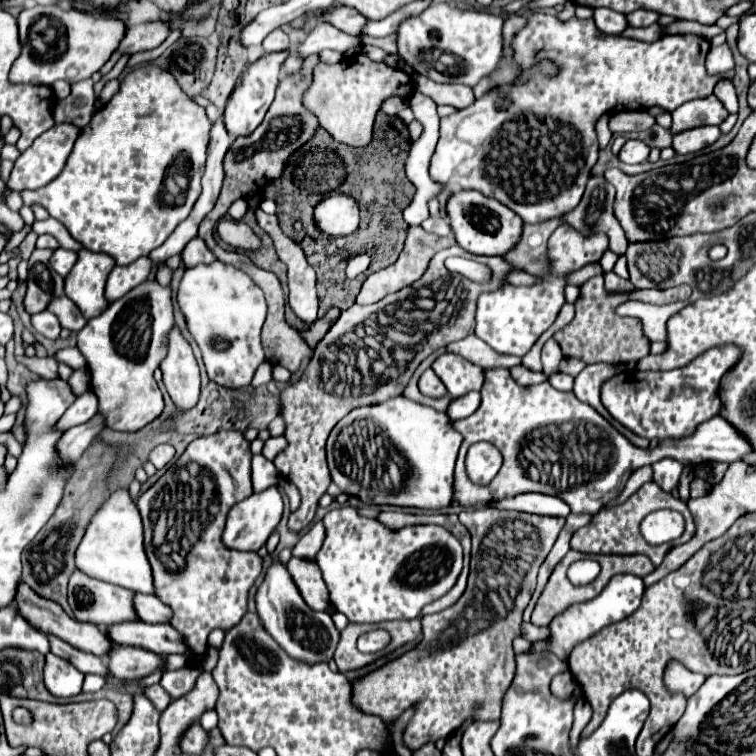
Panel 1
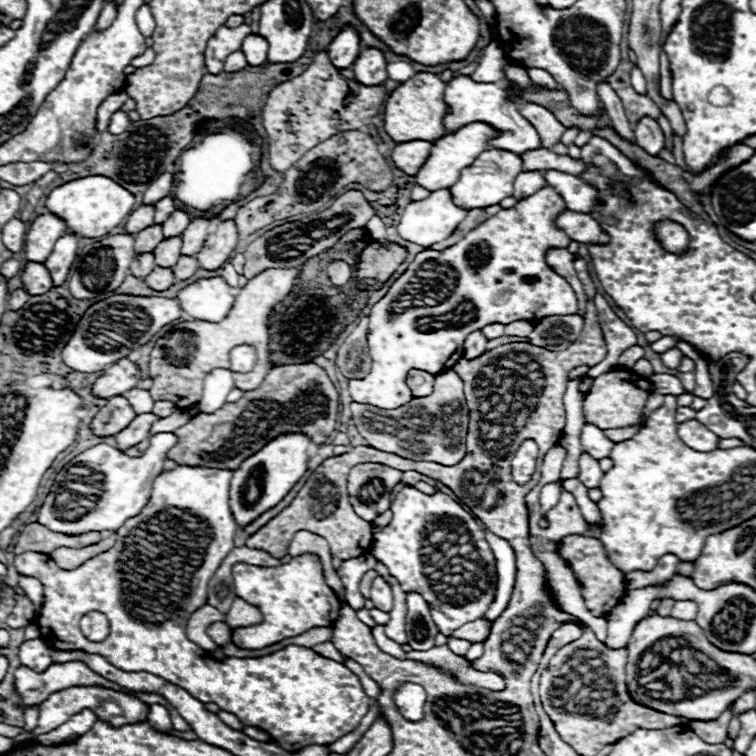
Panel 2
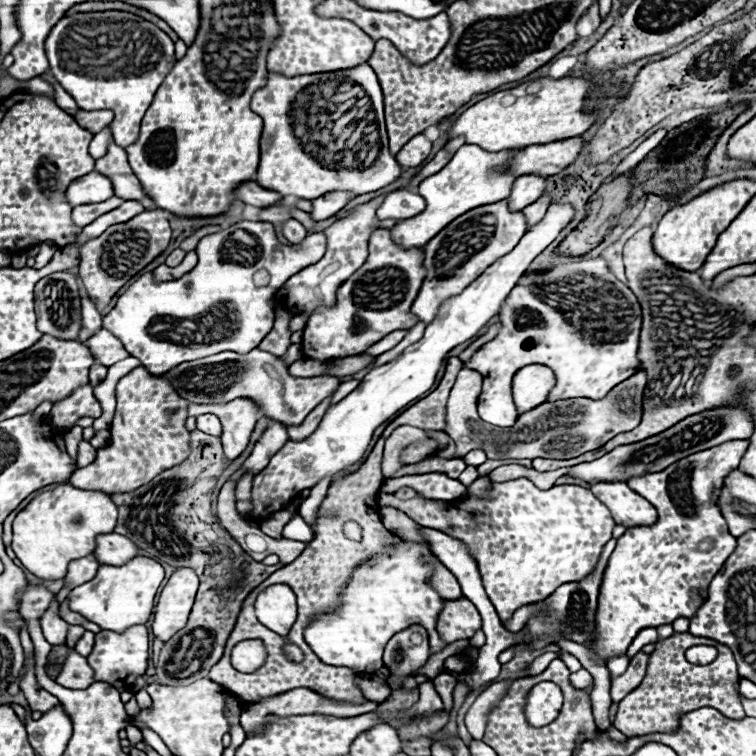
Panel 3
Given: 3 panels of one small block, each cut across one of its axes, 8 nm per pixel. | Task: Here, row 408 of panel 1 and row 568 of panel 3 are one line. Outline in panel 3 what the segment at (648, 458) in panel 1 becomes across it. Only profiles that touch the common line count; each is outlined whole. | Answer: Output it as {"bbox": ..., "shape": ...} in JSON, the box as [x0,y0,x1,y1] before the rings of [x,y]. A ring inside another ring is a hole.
{"bbox":[378,478,616,622],"shape":[[[518,478],[510,482],[492,482],[484,498],[468,494],[452,502],[426,498],[398,500],[394,494],[380,490],[378,506],[396,508],[414,522],[418,522],[420,526],[440,530],[464,542],[478,564],[484,590],[502,622],[506,622],[514,614],[514,610],[526,604],[542,602],[542,594],[552,594],[556,586],[584,580],[586,574],[590,574],[596,568],[598,558],[602,554],[602,546],[612,538],[612,528],[616,526],[610,510],[588,488],[576,484],[560,484],[550,490],[538,490],[528,478]]]}

